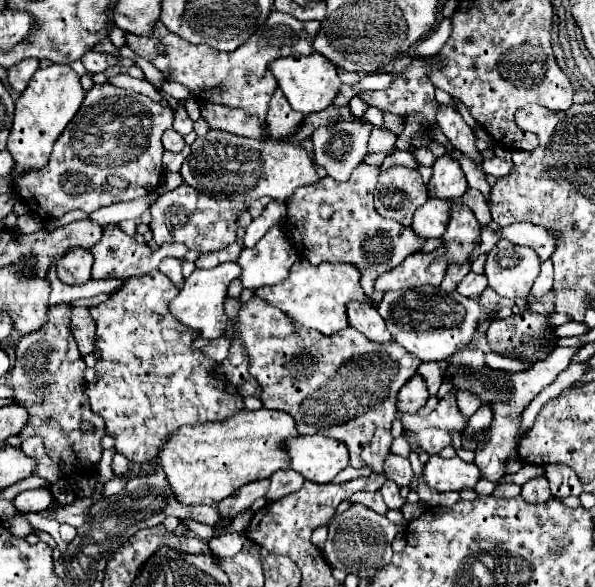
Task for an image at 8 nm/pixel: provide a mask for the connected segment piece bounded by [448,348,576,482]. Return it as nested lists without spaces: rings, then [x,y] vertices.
[[[466,348],[466,350],[458,352],[458,354],[454,354],[454,360],[450,360],[450,372],[448,372],[448,376],[452,376],[454,388],[458,386],[458,390],[470,390],[482,402],[488,400],[488,402],[494,404],[494,420],[490,424],[490,432],[488,432],[486,440],[482,440],[482,446],[478,446],[476,458],[474,458],[474,464],[480,468],[480,474],[482,474],[484,480],[498,482],[504,476],[504,462],[506,462],[508,456],[514,454],[514,436],[520,430],[522,410],[532,402],[532,398],[544,386],[554,382],[556,376],[562,370],[568,368],[570,358],[572,358],[574,352],[576,352],[576,348],[556,348],[544,360],[538,360],[530,370],[518,372],[518,374],[506,374],[506,372],[490,370],[484,364],[484,352],[474,350],[474,348]]]

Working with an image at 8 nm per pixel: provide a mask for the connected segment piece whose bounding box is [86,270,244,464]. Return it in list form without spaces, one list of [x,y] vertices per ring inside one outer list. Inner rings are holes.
[[[154,270],[154,272],[148,272],[146,276],[140,276],[140,278],[128,278],[128,280],[124,282],[124,286],[122,286],[118,292],[114,292],[114,294],[108,296],[106,302],[88,308],[88,310],[90,310],[90,316],[94,318],[94,322],[96,323],[96,344],[93,353],[98,356],[98,364],[96,364],[98,382],[96,382],[96,384],[88,384],[86,394],[88,394],[88,398],[90,398],[92,410],[98,412],[98,414],[104,418],[108,436],[112,436],[112,438],[116,440],[116,450],[118,450],[120,454],[124,454],[124,456],[126,456],[128,460],[132,460],[132,462],[142,462],[142,464],[144,464],[144,462],[154,460],[154,458],[158,456],[158,452],[164,448],[164,444],[168,442],[168,436],[172,436],[180,426],[196,426],[196,424],[206,424],[206,422],[222,422],[222,420],[234,416],[236,412],[240,412],[240,410],[244,408],[244,402],[240,400],[240,396],[236,396],[236,394],[232,394],[232,396],[226,394],[226,392],[224,392],[224,384],[222,384],[218,378],[214,378],[216,374],[214,374],[212,370],[214,370],[216,362],[206,360],[206,356],[202,356],[200,350],[192,350],[192,342],[194,342],[194,338],[198,338],[198,334],[196,334],[196,332],[190,332],[190,328],[186,328],[184,324],[178,324],[178,322],[170,316],[168,302],[170,302],[176,294],[178,294],[178,288],[176,288],[174,284],[170,284],[168,276],[164,276],[160,270]]]

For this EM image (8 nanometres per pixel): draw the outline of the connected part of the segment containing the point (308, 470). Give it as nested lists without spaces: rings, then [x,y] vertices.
[[[322,434],[286,440],[286,450],[290,452],[292,468],[306,480],[318,484],[332,482],[332,478],[350,464],[346,444]]]

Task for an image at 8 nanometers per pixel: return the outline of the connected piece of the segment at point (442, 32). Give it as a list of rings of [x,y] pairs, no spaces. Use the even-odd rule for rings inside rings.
[[[444,18],[444,20],[436,26],[436,30],[434,30],[426,40],[422,40],[422,42],[418,44],[418,48],[412,52],[412,56],[432,56],[432,54],[438,54],[438,52],[444,48],[446,40],[450,38],[450,32],[452,32],[450,18]]]

